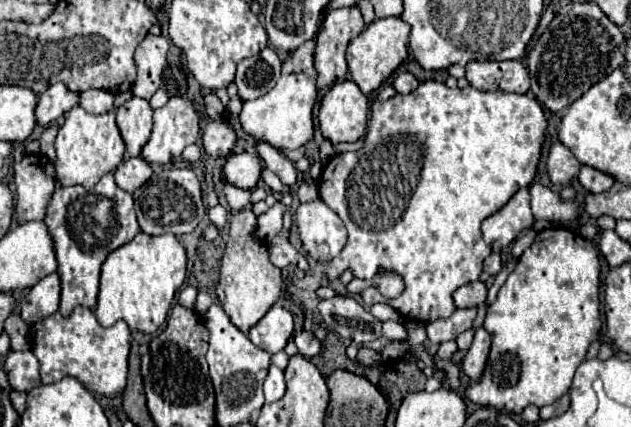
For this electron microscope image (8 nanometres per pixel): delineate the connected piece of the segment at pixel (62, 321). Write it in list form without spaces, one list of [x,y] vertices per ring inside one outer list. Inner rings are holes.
[[[78,306],[68,318],[62,318],[58,312],[48,316],[44,322],[30,328],[30,338],[34,340],[34,354],[40,360],[42,384],[74,376],[90,392],[98,392],[102,396],[114,396],[126,388],[130,352],[130,330],[126,322],[120,320],[114,326],[104,328],[92,310]]]

